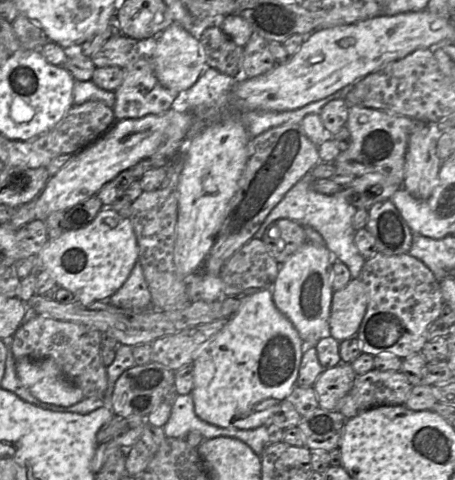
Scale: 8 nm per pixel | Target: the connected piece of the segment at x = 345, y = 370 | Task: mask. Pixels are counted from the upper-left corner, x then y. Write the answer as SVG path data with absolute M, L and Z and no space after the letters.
M341 362L323 370L313 385L319 407L336 410L339 401L351 390L356 376L351 363Z

